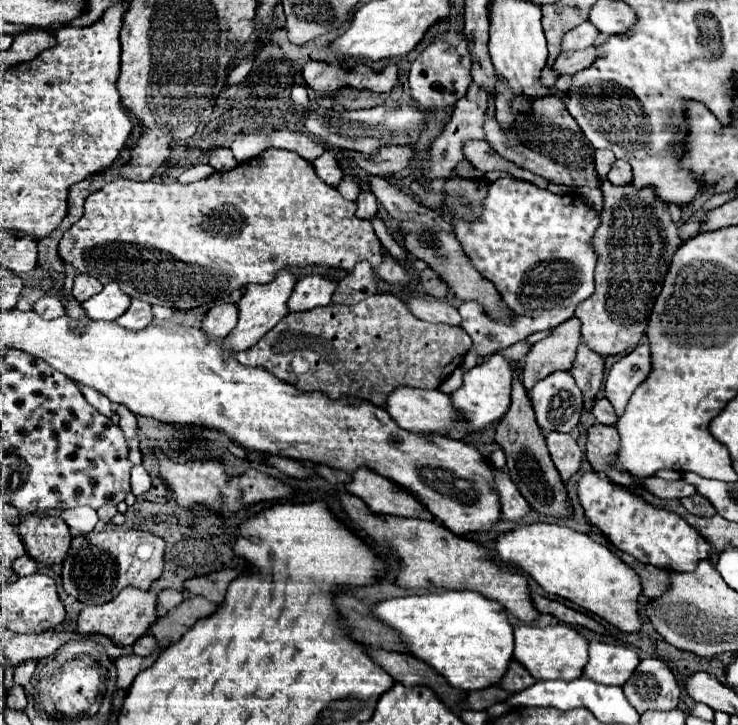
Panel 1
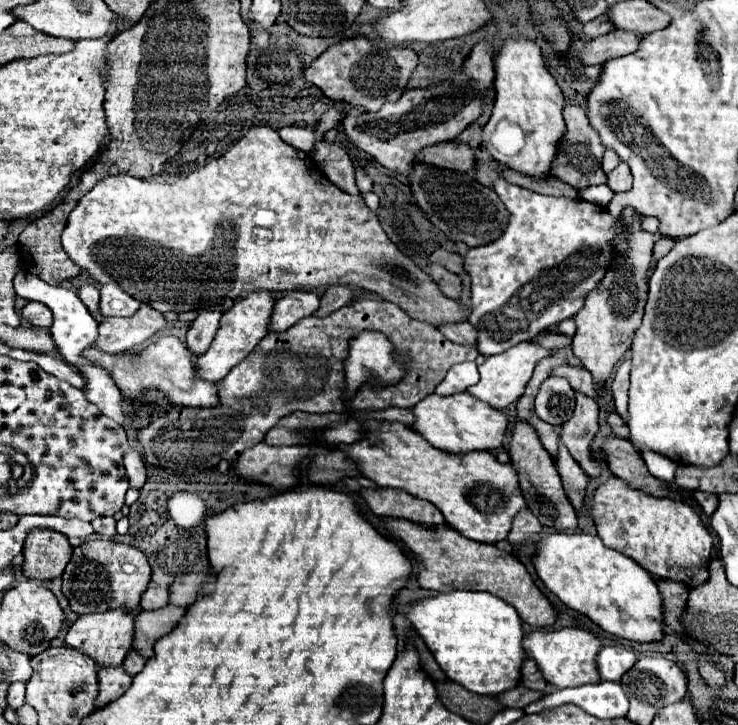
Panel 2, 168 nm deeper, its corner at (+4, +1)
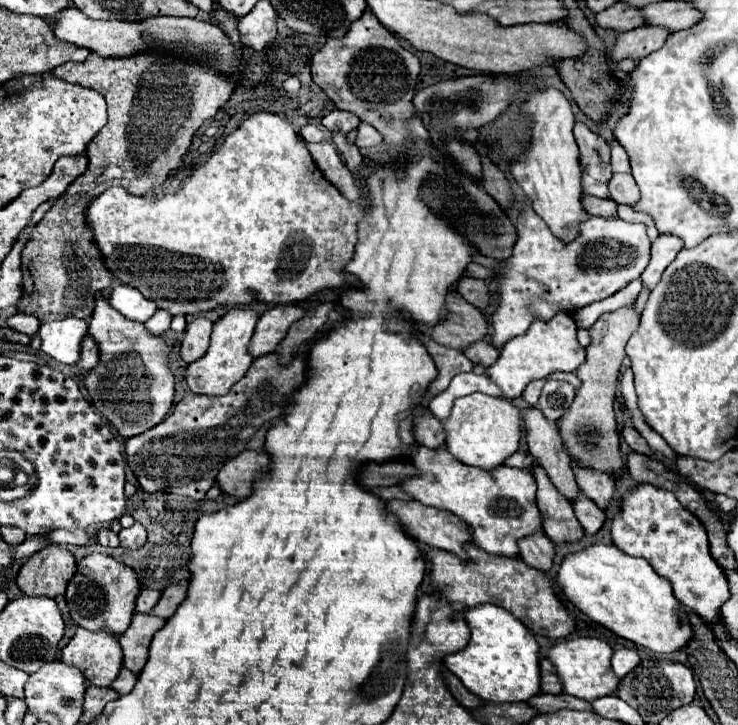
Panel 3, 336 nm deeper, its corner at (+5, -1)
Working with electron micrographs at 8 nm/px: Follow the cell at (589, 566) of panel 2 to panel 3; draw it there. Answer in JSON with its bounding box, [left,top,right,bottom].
[556,544,692,654]

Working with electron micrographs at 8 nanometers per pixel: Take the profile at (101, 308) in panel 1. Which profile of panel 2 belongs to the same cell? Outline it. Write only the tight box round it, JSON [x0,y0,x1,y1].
[101,284,141,316]

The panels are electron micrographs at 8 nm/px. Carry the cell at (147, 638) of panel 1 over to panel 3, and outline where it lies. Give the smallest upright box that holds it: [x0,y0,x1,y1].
[112,668,138,696]

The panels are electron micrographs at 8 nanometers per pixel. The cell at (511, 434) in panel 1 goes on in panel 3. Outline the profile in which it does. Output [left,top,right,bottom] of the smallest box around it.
[530,464,584,544]

